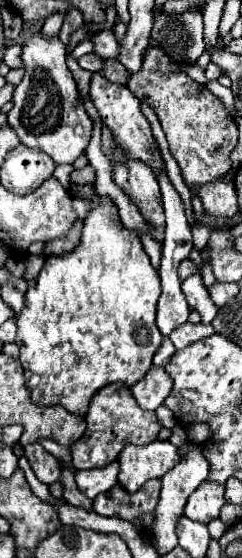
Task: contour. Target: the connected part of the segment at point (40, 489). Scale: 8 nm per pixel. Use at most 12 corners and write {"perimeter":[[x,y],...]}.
{"perimeter":[[25,457],[19,459],[25,478],[33,493],[42,501],[54,505],[66,503],[54,498],[48,485],[35,476]]}

